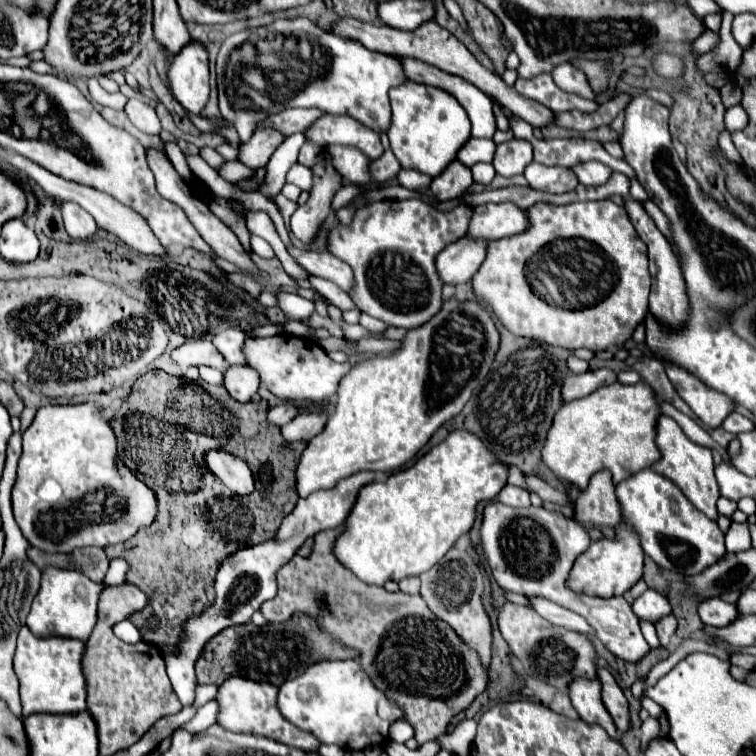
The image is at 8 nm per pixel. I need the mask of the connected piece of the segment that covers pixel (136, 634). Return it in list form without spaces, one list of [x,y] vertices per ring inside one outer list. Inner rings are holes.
[[[130,621],[118,623],[118,625],[114,627],[114,633],[116,633],[118,637],[122,637],[126,643],[140,643],[140,641],[142,641],[140,629],[138,629],[134,623],[130,623]]]

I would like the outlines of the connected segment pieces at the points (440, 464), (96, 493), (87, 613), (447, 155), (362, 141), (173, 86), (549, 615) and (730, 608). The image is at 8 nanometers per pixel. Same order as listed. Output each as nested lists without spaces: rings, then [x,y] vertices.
[[[466,429],[452,431],[442,443],[432,447],[412,467],[390,475],[386,481],[376,481],[360,489],[358,501],[346,519],[346,531],[338,537],[334,553],[360,581],[370,585],[384,585],[386,581],[400,581],[410,575],[420,575],[434,567],[456,539],[468,533],[476,519],[480,501],[492,501],[506,485],[508,465],[502,463],[488,447]]]
[[[96,403],[46,405],[40,407],[32,425],[22,433],[22,457],[18,479],[12,489],[14,517],[22,535],[32,547],[48,553],[70,553],[78,547],[108,547],[134,537],[138,529],[148,527],[156,517],[156,495],[132,471],[118,461],[116,435],[110,419],[102,415]]]
[[[46,567],[42,569],[42,585],[34,597],[26,625],[38,637],[74,637],[88,639],[96,625],[96,605],[106,583],[94,583],[80,571]]]
[[[402,83],[390,91],[392,121],[388,129],[390,147],[404,169],[418,169],[430,177],[442,173],[470,139],[470,119],[454,95],[422,83]]]
[[[324,115],[320,117],[308,131],[308,141],[318,143],[320,147],[326,145],[354,145],[364,151],[370,159],[378,159],[382,155],[382,143],[378,133],[362,127],[356,119],[346,115]]]
[[[190,43],[174,59],[168,71],[168,85],[172,97],[194,115],[208,103],[208,51],[200,43]]]
[[[532,597],[530,603],[532,603],[534,611],[538,611],[538,615],[542,615],[546,621],[550,621],[554,625],[560,625],[564,629],[570,629],[570,631],[588,635],[588,637],[594,635],[594,629],[586,623],[586,619],[582,619],[582,615],[578,615],[570,609],[564,609],[564,607],[556,605],[548,599],[542,599],[542,597]]]
[[[708,599],[698,605],[698,613],[704,625],[710,627],[726,627],[732,623],[732,619],[738,617],[738,611],[734,605],[722,601],[722,599]]]

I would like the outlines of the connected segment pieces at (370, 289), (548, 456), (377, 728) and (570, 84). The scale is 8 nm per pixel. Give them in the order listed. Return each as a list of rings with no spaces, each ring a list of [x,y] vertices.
[[[420,199],[378,201],[358,209],[350,225],[338,223],[334,229],[330,229],[326,249],[330,255],[338,257],[340,261],[352,267],[354,287],[350,289],[348,295],[362,313],[368,313],[370,317],[384,321],[388,327],[414,329],[430,321],[440,311],[444,283],[436,271],[434,259],[446,245],[462,239],[468,233],[470,217],[472,217],[472,207],[466,205],[458,205],[450,211],[438,211]]]
[[[646,383],[600,387],[584,399],[564,403],[548,431],[542,459],[550,471],[584,489],[600,469],[610,469],[614,483],[620,483],[660,459],[656,447],[656,421],[662,415],[656,393]]]
[[[358,659],[322,661],[308,667],[300,677],[280,685],[278,709],[290,723],[300,727],[302,731],[312,733],[320,743],[326,743],[326,745],[334,743],[342,749],[354,749],[354,751],[362,751],[368,745],[386,743],[390,725],[404,717],[402,709],[392,699],[386,699],[386,695],[382,695],[382,691],[378,691],[374,683],[370,683],[370,677],[366,675],[366,671],[362,671],[362,665],[358,663]]]
[[[570,63],[558,65],[558,67],[552,71],[552,79],[554,79],[554,83],[556,83],[562,91],[580,95],[580,97],[584,97],[584,99],[592,99],[592,91],[590,91],[590,85],[588,85],[586,75],[582,75],[582,71],[578,71],[576,67],[572,67]]]

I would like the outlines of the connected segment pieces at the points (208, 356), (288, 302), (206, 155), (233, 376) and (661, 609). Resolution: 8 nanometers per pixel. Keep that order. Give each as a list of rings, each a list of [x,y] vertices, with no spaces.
[[[194,339],[194,341],[180,345],[178,349],[174,349],[170,353],[170,359],[178,365],[196,365],[196,367],[208,365],[208,367],[216,367],[220,371],[224,371],[228,367],[224,357],[214,349],[214,345],[204,339]]]
[[[276,293],[276,295],[280,299],[278,307],[296,321],[300,321],[300,319],[308,317],[310,313],[314,313],[314,305],[308,299],[300,297],[298,293]]]
[[[203,147],[200,149],[199,155],[214,169],[219,167],[225,162],[222,156],[213,148]]]
[[[236,365],[226,371],[224,385],[228,393],[234,395],[234,399],[238,399],[240,403],[246,403],[256,397],[260,379],[258,379],[258,373],[250,365]]]
[[[646,589],[646,593],[642,593],[634,603],[632,603],[632,611],[640,621],[650,621],[650,623],[658,623],[658,619],[670,615],[670,603],[666,597],[662,597],[660,593]]]

